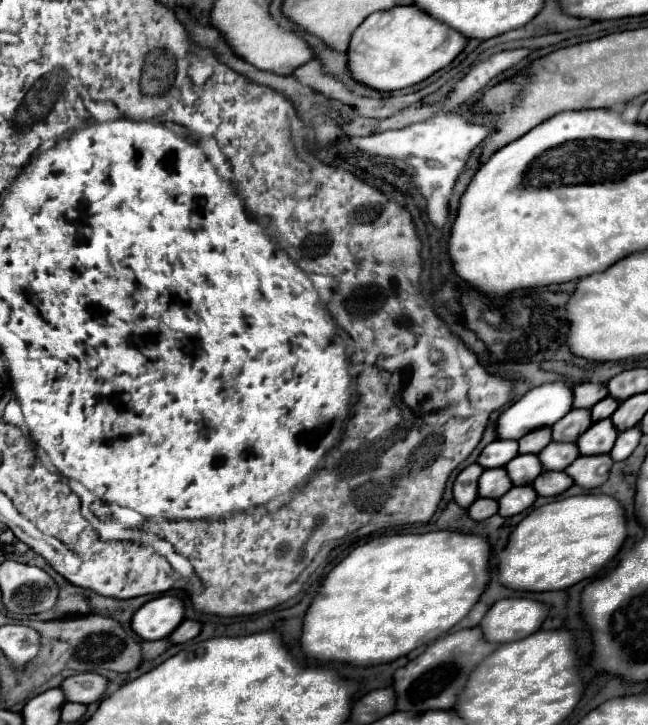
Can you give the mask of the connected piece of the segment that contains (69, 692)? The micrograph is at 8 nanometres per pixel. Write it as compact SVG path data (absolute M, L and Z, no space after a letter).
M79 673L75 677L65 679L61 689L65 691L67 701L89 705L103 697L103 693L107 689L107 677L103 677L99 673Z

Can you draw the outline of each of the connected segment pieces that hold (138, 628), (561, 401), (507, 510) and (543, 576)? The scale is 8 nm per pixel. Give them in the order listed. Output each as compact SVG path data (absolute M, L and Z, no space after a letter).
M163 595L153 601L147 601L135 615L133 615L133 631L145 639L165 639L169 637L185 619L185 603L179 597Z
M553 381L553 383L543 383L529 393L525 393L519 401L515 401L509 409L505 409L497 421L497 431L499 439L519 439L523 433L529 433L537 427L551 427L557 423L569 409L573 407L573 389L563 383L563 381Z
M531 485L513 487L513 489L509 489L509 493L505 493L499 499L499 515L501 517L513 517L513 515L529 509L535 499L537 499L537 493Z
M577 495L533 509L509 535L499 563L505 587L515 591L559 591L591 579L617 557L629 537L621 503L611 495Z

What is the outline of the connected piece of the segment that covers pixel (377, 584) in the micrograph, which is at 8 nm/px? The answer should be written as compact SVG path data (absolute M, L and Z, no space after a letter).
M459 531L381 535L355 547L327 575L323 589L305 615L301 637L305 655L337 663L375 665L395 661L397 657L435 641L465 619L485 593L491 581L491 555L493 545L485 537Z

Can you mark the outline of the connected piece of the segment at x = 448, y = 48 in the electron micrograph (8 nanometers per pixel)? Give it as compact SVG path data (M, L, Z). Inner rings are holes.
M417 5L377 11L359 25L349 43L349 69L353 77L379 91L395 91L425 81L447 67L469 43L469 37L431 17Z

